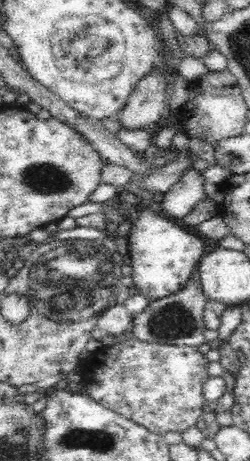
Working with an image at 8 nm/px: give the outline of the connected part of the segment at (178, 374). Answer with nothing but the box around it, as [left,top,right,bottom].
[79,338,210,436]

